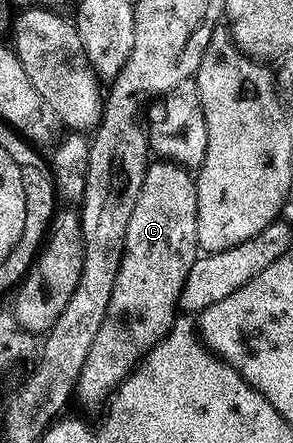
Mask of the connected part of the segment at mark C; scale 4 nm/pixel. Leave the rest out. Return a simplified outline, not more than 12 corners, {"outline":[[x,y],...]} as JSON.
{"outline":[[154,160],[76,399],[104,406],[169,334],[197,182]]}

